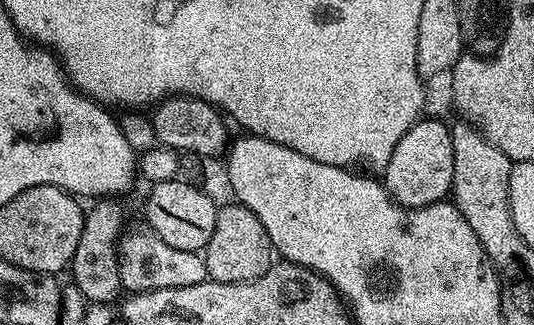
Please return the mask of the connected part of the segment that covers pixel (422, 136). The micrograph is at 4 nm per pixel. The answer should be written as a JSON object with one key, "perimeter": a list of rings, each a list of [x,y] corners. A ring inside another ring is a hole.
{"perimeter":[[[425,119],[418,120],[397,142],[382,171],[382,181],[390,198],[404,207],[440,203],[451,192],[453,152],[450,127],[436,119]]]}

